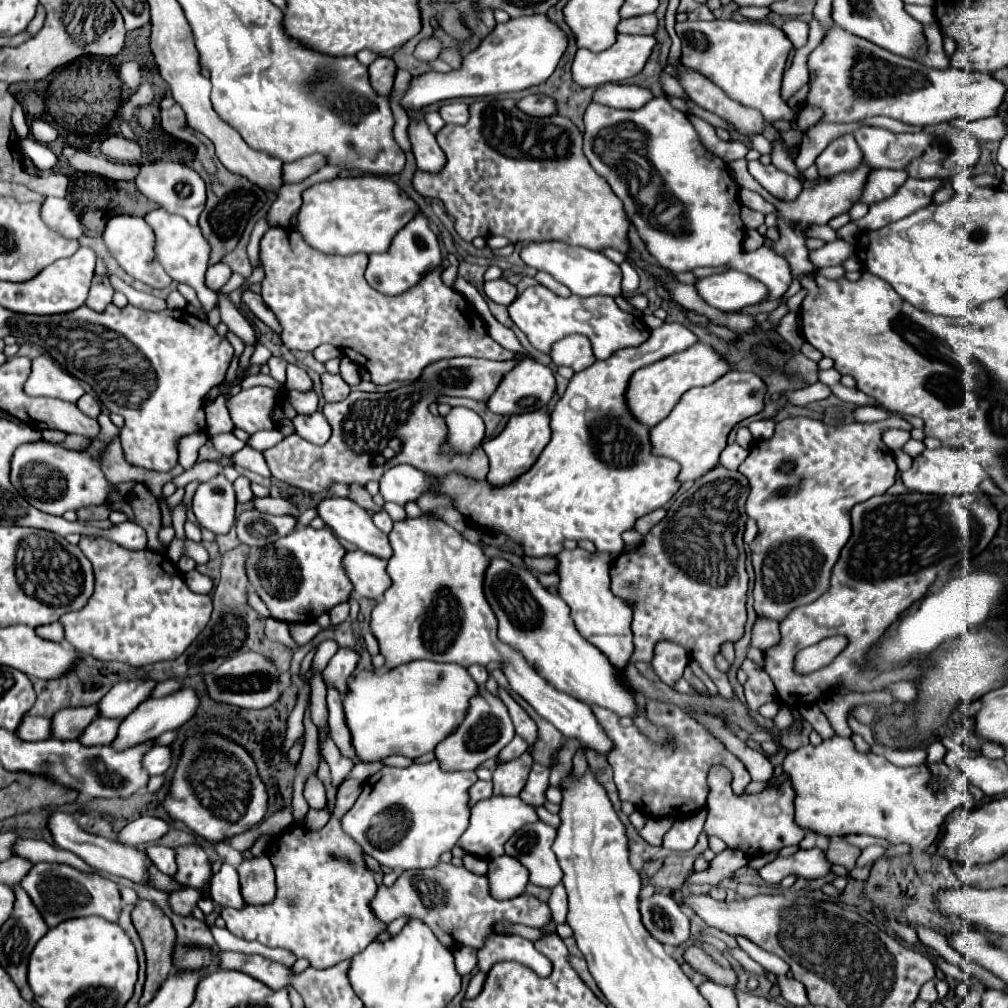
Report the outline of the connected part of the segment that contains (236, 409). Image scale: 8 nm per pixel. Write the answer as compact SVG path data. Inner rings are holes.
M255 386L251 390L241 390L239 394L227 400L231 420L237 428L243 428L247 434L259 430L273 430L275 420L273 412L279 408L281 392L265 386Z

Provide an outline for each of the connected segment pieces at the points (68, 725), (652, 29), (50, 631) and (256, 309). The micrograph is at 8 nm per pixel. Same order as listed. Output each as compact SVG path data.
M97 704L81 708L65 708L53 716L53 736L63 740L73 740L83 734L83 730L99 716Z
M645 14L645 16L635 16L629 20L621 20L619 28L621 34L647 34L653 36L657 32L657 16L655 14Z
M55 622L55 624L49 624L49 626L39 626L35 632L37 632L37 636L51 640L51 642L63 642L65 640L65 632L63 632L61 622Z
M245 290L243 292L243 302L249 306L249 310L263 322L263 324L267 324L273 332L281 332L281 326L279 326L279 322L277 322L277 318L273 316L273 312L267 308L267 304L263 302L263 298L259 296L259 294L253 294L251 290Z

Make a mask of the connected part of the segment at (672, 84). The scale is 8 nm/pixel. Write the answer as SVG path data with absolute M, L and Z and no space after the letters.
M663 74L663 86L665 86L665 90L671 94L671 96L677 96L677 98L681 98L681 100L689 100L689 96L687 96L687 92L681 88L681 84L675 80L675 78L671 78L669 74Z

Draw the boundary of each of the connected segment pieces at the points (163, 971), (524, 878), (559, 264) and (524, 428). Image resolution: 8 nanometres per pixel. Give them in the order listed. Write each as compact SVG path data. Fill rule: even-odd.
M141 900L133 912L131 912L131 918L133 918L133 924L143 940L143 948L145 948L145 954L147 954L147 982L145 982L145 988L143 988L143 996L141 996L141 1006L147 1004L157 988L163 984L163 980L169 976L169 972L173 972L173 950L175 950L175 944L177 944L177 934L173 930L173 924L169 920L169 916L153 902L149 900Z
M499 856L497 860L491 860L487 876L491 892L499 900L523 894L529 884L529 870L513 856Z
M535 242L529 244L527 248L521 250L521 258L527 266L535 270L543 270L551 274L557 282L565 284L571 294L575 296L595 296L595 294L605 294L605 296L619 296L621 294L621 270L615 262L611 262L607 256L595 250L585 250L579 246L569 246L561 242Z
M539 408L535 412L525 412L525 414L515 414L509 418L505 430L499 436L495 436L483 444L483 450L487 452L489 462L491 462L491 470L487 474L487 480L493 486L509 484L509 480L515 480L521 472L529 470L535 464L537 456L543 452L543 448L551 440L549 420L551 418L549 418L547 408Z

